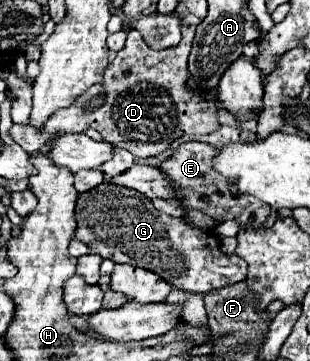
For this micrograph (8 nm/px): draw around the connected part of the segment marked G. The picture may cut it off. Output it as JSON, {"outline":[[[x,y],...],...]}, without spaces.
{"outline":[[[102,182],[98,188],[78,196],[76,222],[74,238],[84,242],[92,252],[118,264],[152,270],[180,290],[206,294],[246,278],[248,264],[236,254],[222,254],[220,240],[212,232],[206,234],[204,230],[186,224],[184,218],[172,218],[158,212],[150,198],[112,182]]]}

